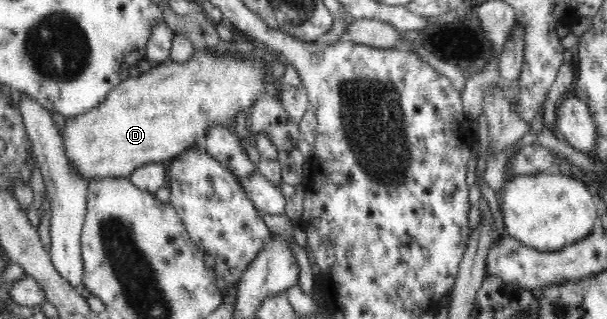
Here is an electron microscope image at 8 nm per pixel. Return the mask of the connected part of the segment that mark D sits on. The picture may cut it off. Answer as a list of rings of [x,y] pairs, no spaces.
[[[257,45],[255,52],[239,55],[233,50],[214,51],[196,49],[186,62],[172,60],[151,68],[138,77],[126,77],[110,94],[106,102],[75,117],[66,117],[59,133],[64,141],[64,152],[75,172],[86,179],[106,177],[126,177],[139,166],[149,162],[168,163],[191,146],[202,144],[206,131],[212,125],[227,128],[229,120],[235,119],[238,112],[246,112],[262,94],[267,94],[266,66],[276,60],[269,47]]]

